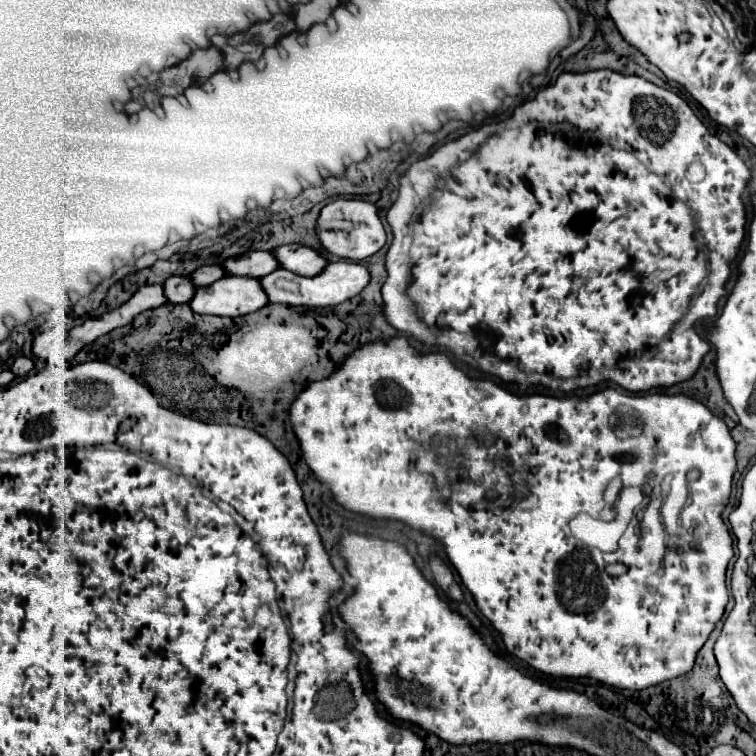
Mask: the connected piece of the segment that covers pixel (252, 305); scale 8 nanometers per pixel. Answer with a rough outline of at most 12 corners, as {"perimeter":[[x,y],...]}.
{"perimeter":[[258,279],[198,287],[194,313],[240,317],[268,303]]}

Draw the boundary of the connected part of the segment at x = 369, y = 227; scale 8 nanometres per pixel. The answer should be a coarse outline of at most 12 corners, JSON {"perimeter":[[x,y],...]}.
{"perimeter":[[336,199],[316,225],[328,253],[354,259],[386,243],[376,205]]}

